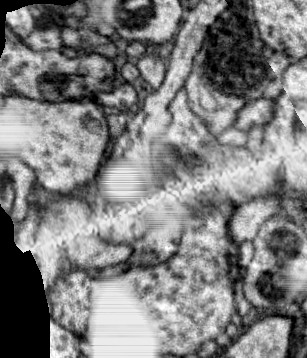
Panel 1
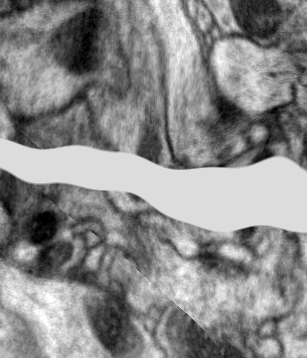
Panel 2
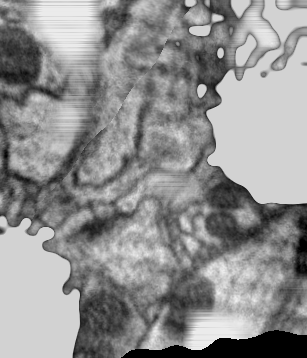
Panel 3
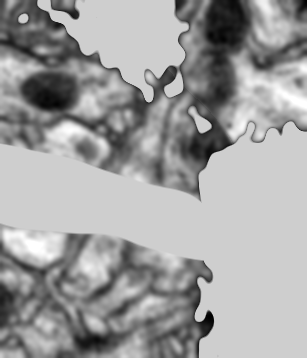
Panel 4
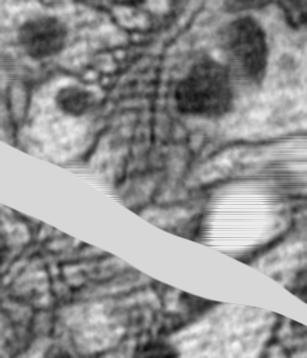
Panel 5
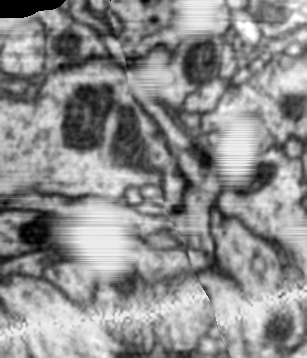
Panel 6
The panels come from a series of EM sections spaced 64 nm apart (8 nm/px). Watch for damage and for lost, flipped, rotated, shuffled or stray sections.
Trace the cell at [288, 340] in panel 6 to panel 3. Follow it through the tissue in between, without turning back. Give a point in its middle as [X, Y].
[51, 216]

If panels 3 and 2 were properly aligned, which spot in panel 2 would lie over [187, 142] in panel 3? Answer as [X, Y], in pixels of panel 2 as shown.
[131, 142]

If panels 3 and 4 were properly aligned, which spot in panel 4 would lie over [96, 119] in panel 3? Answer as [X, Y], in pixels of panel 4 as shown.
[125, 157]

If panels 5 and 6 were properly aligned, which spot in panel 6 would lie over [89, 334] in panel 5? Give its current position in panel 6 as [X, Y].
[189, 332]

